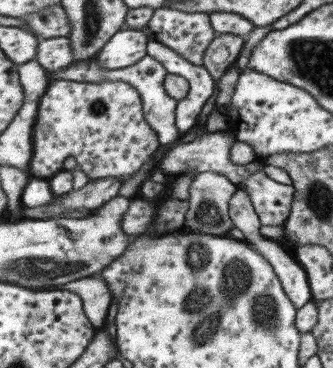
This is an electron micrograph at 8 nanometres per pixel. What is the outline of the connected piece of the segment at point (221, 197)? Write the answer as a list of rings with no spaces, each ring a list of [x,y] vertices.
[[[216,171],[198,173],[189,188],[189,209],[180,230],[185,232],[207,232],[211,235],[227,234],[235,227],[230,215],[230,201],[234,198],[237,188],[237,186],[232,185],[225,175]]]

